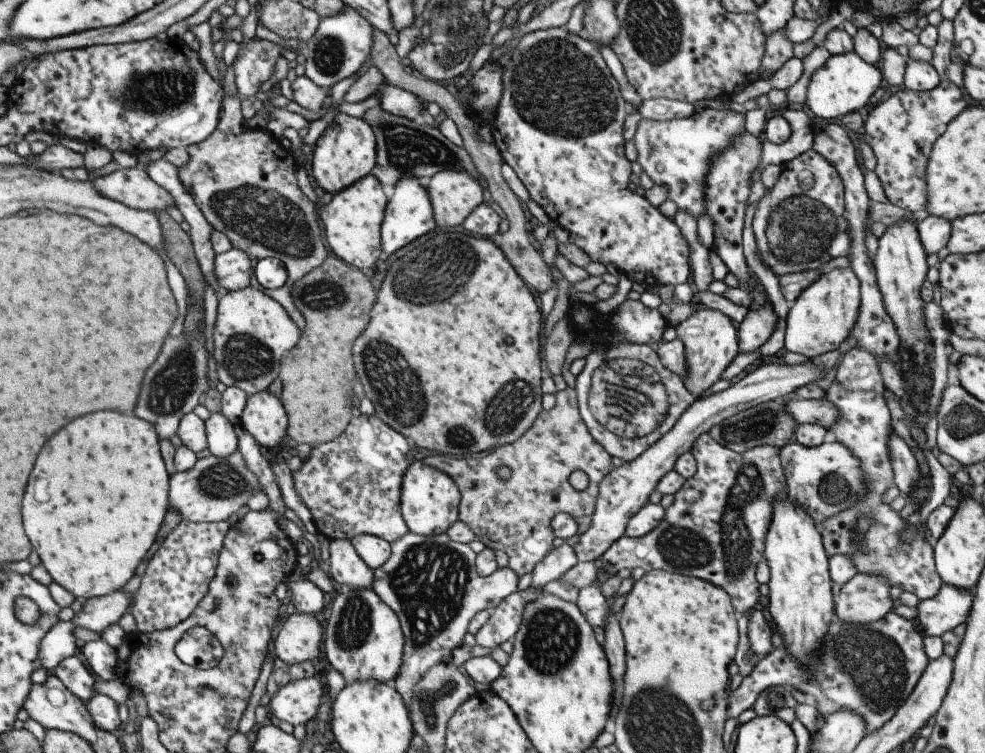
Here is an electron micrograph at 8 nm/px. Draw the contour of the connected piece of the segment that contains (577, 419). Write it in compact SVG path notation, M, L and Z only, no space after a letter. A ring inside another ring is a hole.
M566 387L564 390L557 391L554 394L555 396L555 404L551 409L545 410L542 409L539 411L537 418L533 421L533 424L520 436L517 437L517 440L510 442L509 444L497 445L493 452L488 452L486 456L481 456L481 458L470 458L467 457L451 457L449 455L443 454L435 454L432 456L428 456L424 458L423 461L426 465L435 467L439 469L441 472L444 472L453 480L460 492L460 503L458 504L458 519L466 524L470 531L474 534L475 540L479 540L483 546L487 549L491 549L492 551L503 551L508 556L508 567L515 572L518 576L523 576L523 574L527 574L527 572L532 572L532 568L553 548L551 545L551 540L555 537L553 531L551 530L551 519L555 513L565 513L573 518L578 516L589 516L593 514L594 504L597 498L598 493L598 484L600 480L604 478L604 476L613 468L610 460L610 456L603 450L602 446L599 446L587 430L585 423L582 421L582 418L579 416L576 394L574 388ZM497 467L505 467L508 468L511 472L506 479L498 478L496 473ZM573 470L581 470L585 476L588 477L588 485L583 491L576 491L569 485L567 478L569 478L569 474L573 472Z

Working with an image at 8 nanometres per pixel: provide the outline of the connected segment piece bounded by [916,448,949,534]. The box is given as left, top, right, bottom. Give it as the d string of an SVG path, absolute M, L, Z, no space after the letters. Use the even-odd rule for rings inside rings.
M925 448L921 451L926 460L931 481L929 499L919 508L919 522L916 524L919 534L924 534L924 529L921 527L921 524L925 524L925 520L931 511L943 504L943 501L949 492L949 474L933 456L932 451Z

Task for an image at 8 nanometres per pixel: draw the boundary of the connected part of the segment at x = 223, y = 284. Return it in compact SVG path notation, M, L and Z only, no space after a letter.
M231 248L215 255L213 266L217 282L224 292L236 291L250 284L252 264L242 250Z

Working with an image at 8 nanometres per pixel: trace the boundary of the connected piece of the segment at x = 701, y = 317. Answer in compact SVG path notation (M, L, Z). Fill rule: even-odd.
M707 309L692 312L689 318L681 321L674 329L684 348L685 372L682 383L697 398L720 379L721 373L738 354L737 328L720 311Z

